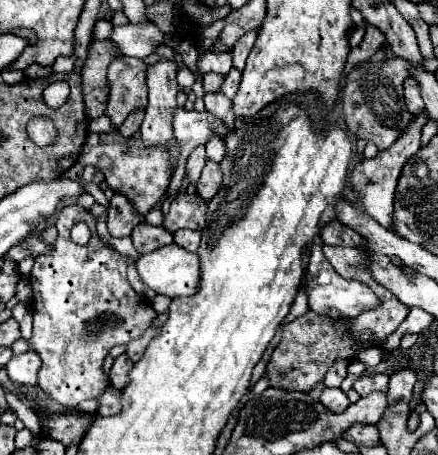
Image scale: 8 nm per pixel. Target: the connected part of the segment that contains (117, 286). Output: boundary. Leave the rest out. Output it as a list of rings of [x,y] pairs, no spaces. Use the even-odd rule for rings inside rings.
[[[68,205],[56,221],[58,237],[52,251],[38,255],[30,273],[34,335],[32,347],[42,359],[38,373],[40,389],[66,409],[76,409],[84,399],[104,393],[108,377],[102,371],[104,357],[114,345],[126,345],[144,333],[158,313],[150,303],[142,301],[126,279],[126,269],[134,259],[106,245],[96,233],[96,217],[78,207]],[[84,221],[92,237],[88,245],[76,245],[70,239],[74,223]]]

